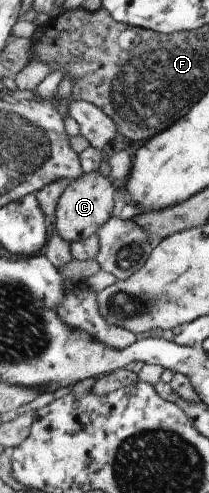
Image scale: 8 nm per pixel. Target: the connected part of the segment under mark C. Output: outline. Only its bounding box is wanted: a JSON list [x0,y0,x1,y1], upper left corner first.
[53,170,117,242]

